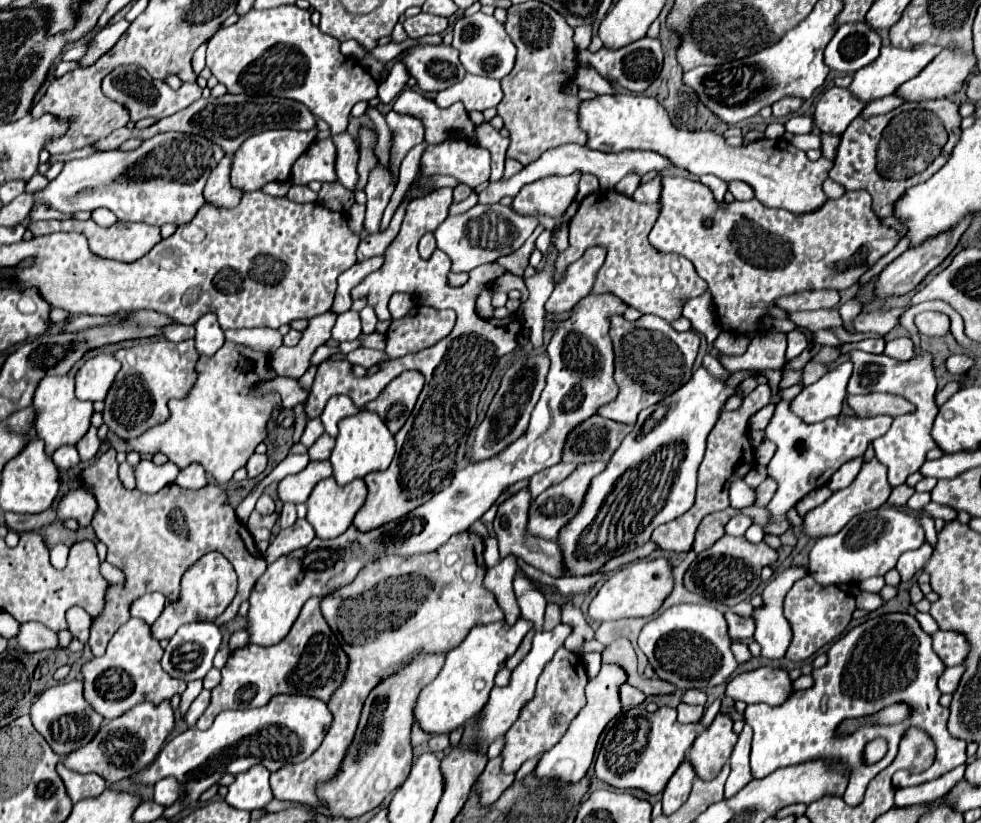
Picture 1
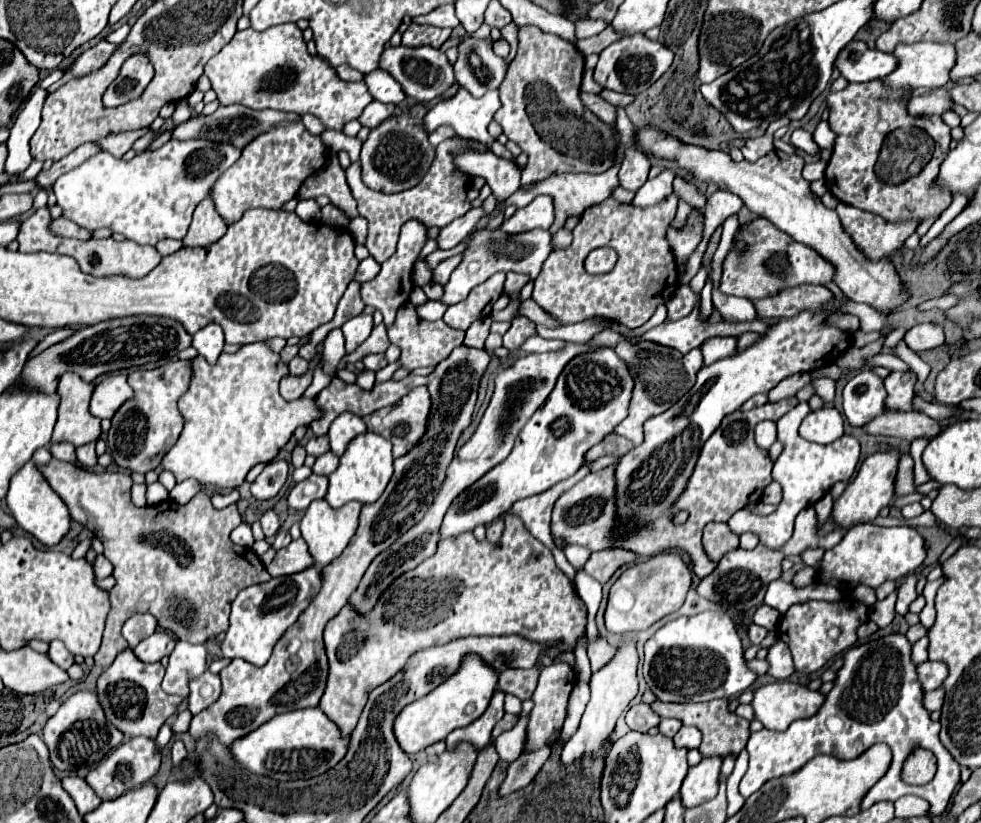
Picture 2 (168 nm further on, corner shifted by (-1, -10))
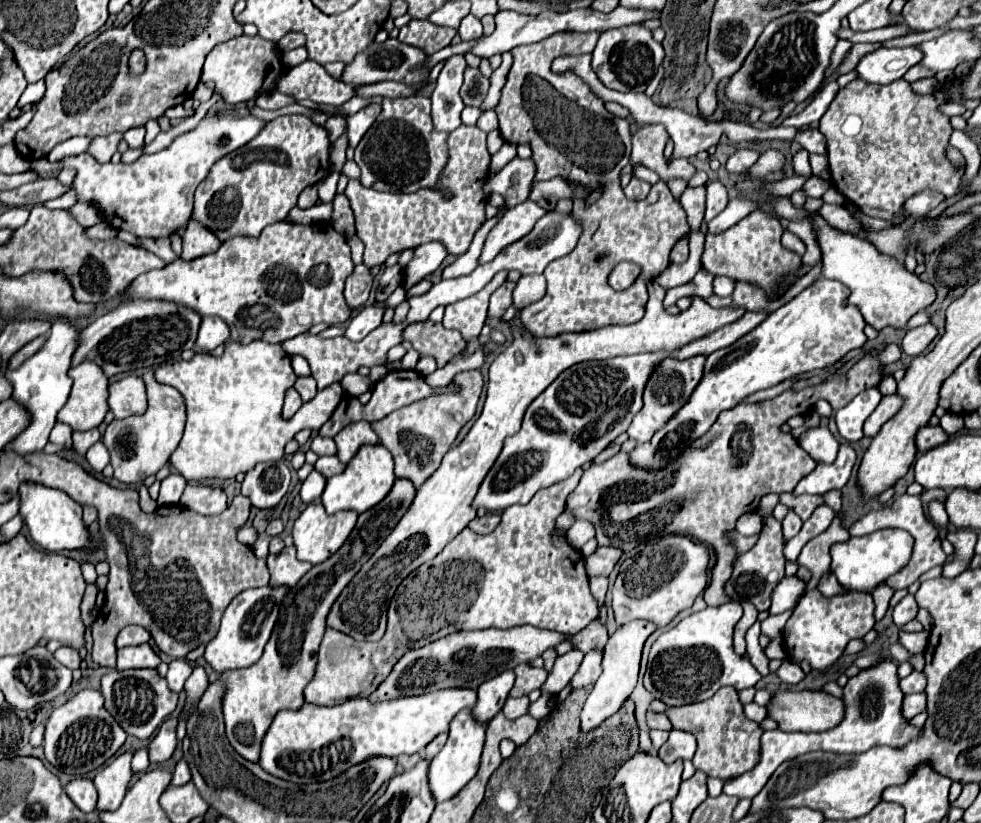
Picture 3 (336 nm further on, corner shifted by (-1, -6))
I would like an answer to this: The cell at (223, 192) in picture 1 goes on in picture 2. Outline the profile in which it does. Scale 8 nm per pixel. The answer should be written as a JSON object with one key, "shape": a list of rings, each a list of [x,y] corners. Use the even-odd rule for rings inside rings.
{"shape":[[[207,196],[193,214],[193,222],[189,226],[187,236],[183,238],[183,244],[193,248],[193,246],[209,246],[213,242],[217,242],[223,234],[227,232],[225,222],[221,220],[221,216],[217,216],[211,198]]]}

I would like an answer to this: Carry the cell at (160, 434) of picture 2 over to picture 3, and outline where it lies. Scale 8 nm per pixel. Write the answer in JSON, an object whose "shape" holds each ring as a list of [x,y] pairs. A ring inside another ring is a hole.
{"shape":[[[145,372],[141,378],[145,382],[149,398],[149,408],[145,410],[145,414],[133,414],[125,420],[113,420],[103,434],[103,444],[111,454],[115,478],[125,484],[143,482],[147,476],[157,474],[157,470],[161,470],[169,462],[169,456],[181,442],[185,428],[185,400],[181,392],[169,384],[157,382],[153,372]]]}

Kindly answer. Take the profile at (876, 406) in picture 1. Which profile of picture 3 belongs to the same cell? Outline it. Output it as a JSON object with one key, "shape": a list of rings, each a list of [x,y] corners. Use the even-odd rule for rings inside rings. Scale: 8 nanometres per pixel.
{"shape":[[[921,426],[917,436],[915,436],[915,442],[917,442],[917,450],[919,452],[925,452],[929,448],[935,448],[937,444],[943,444],[945,438],[949,438],[949,434],[941,428],[941,426]]]}

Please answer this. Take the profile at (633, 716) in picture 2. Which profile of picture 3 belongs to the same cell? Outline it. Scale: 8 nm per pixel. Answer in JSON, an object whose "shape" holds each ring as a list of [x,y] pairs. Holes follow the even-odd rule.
{"shape":[[[647,712],[645,720],[647,720],[647,726],[649,726],[649,728],[659,728],[659,730],[671,730],[669,718],[667,718],[665,714],[657,714],[657,712]]]}

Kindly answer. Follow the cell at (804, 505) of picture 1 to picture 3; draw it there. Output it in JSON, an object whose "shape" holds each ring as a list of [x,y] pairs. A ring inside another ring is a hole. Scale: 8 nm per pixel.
{"shape":[[[767,494],[761,498],[761,502],[757,506],[757,514],[763,518],[765,524],[763,524],[763,530],[759,534],[759,540],[751,550],[747,550],[735,558],[733,574],[725,584],[725,594],[729,598],[733,598],[737,602],[749,600],[757,610],[769,608],[771,592],[777,586],[777,582],[785,576],[785,554],[783,554],[785,538],[781,532],[781,522],[775,520],[775,516],[773,516],[775,506],[777,506],[777,494]]]}

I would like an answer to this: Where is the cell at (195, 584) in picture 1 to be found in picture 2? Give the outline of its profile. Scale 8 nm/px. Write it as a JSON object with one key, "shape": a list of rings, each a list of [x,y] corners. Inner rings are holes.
{"shape":[[[161,630],[161,632],[155,632],[153,636],[145,638],[143,642],[139,642],[135,648],[133,648],[133,654],[141,660],[141,662],[159,662],[163,656],[169,656],[175,648],[175,638]]]}

